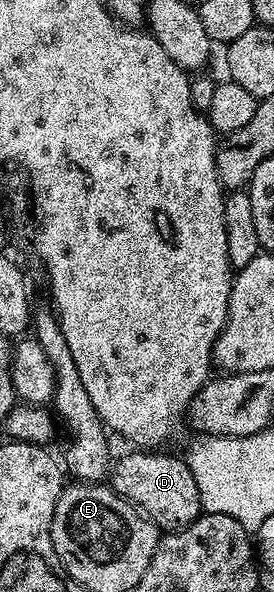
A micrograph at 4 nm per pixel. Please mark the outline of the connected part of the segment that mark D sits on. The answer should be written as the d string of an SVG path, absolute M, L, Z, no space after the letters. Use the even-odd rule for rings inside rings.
M131 451L123 458L112 464L109 474L109 484L117 495L125 498L130 505L134 505L144 517L148 517L152 523L163 531L184 529L189 523L193 523L201 515L199 492L197 483L193 480L193 471L189 471L186 460L182 456L170 457L167 451Z

